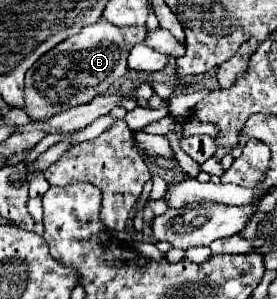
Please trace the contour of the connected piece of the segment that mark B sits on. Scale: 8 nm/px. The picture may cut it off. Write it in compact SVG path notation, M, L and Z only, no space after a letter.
M105 19L85 25L79 35L61 41L53 51L41 55L41 95L39 83L25 91L25 111L33 121L47 121L65 107L89 103L97 95L105 95L113 83L127 73L127 57L135 43L145 35L145 27L115 27Z

